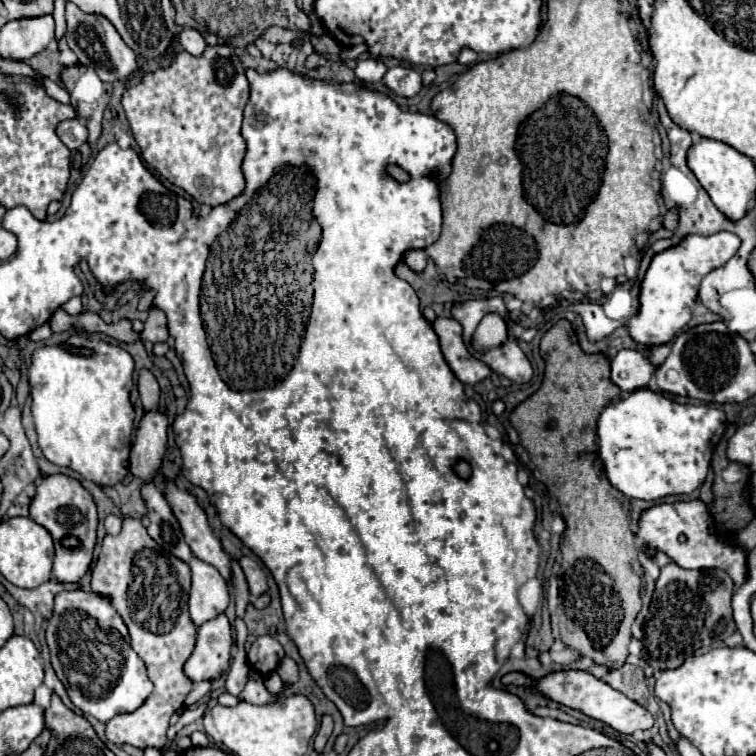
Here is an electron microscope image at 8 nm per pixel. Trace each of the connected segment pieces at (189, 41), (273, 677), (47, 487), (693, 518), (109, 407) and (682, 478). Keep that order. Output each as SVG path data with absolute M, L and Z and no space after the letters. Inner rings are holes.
M187 27L179 31L179 43L181 43L181 47L183 47L185 51L189 51L191 55L201 55L203 49L207 47L205 39L201 37L201 33L195 31L195 29L187 29Z
M273 671L273 673L269 673L267 677L265 677L265 687L267 687L267 691L269 693L277 693L277 695L281 695L287 687L283 685L283 681L281 681L281 677Z
M67 475L45 477L37 487L35 499L31 501L29 517L43 525L55 541L53 577L59 583L79 583L81 577L89 571L97 539L97 509L89 491L85 491L79 481Z
M679 501L679 503L659 503L647 509L639 521L639 537L651 547L667 553L683 569L723 569L735 581L735 589L745 583L745 553L743 549L729 545L725 535L713 533L713 519L709 507L701 501Z
M73 333L63 343L37 347L31 353L27 379L29 379L29 395L33 401L31 413L33 413L35 429L39 435L39 447L43 455L51 463L69 467L101 487L119 483L127 475L131 433L133 433L133 421L135 421L135 411L129 401L129 393L133 389L133 357L119 345L111 345L101 339L91 339L79 333ZM67 345L77 349L91 349L93 355L89 357L73 355L65 349Z
M639 389L601 411L599 455L611 485L629 499L657 501L667 495L689 495L705 481L713 449L725 429L727 417L717 407L681 405L665 395Z

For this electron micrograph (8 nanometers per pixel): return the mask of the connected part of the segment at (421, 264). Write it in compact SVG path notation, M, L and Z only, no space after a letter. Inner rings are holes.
M423 249L409 251L409 253L405 255L405 263L407 263L407 267L409 267L411 271L415 271L415 273L423 273L425 267L427 267L427 255L425 255Z

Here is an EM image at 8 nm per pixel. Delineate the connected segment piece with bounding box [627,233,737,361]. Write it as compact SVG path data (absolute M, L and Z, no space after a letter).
M715 233L707 237L689 235L683 239L681 245L671 247L669 251L663 251L653 257L651 267L641 283L641 297L639 297L641 309L635 317L629 319L629 325L627 325L631 339L647 347L647 357L651 361L653 361L651 347L669 343L675 337L675 333L689 323L691 307L695 305L701 279L709 271L725 265L733 255L731 251L735 253L737 249L725 247L725 233Z

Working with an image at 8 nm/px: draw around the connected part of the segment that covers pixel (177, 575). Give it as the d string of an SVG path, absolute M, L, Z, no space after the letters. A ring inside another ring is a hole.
M123 519L119 535L105 535L95 571L91 577L93 593L109 597L121 619L125 621L131 637L133 651L143 659L147 675L153 683L153 693L135 713L117 715L107 723L107 739L115 745L135 745L139 749L167 745L167 729L171 715L183 705L193 681L185 677L183 665L193 653L197 627L193 625L187 609L191 571L189 565L165 553L141 525L141 519Z

